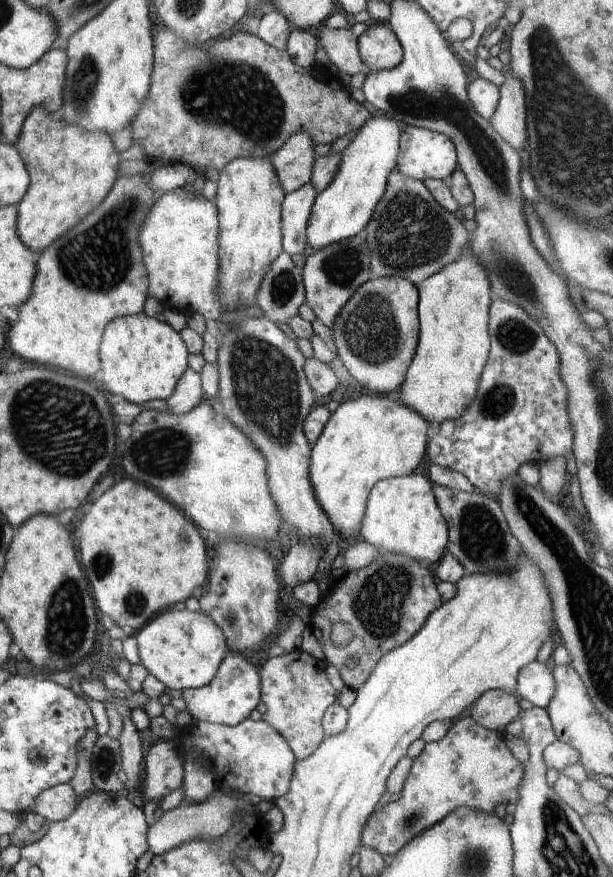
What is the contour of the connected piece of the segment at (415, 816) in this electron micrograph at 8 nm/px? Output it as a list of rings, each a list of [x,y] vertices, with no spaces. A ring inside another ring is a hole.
[[[464,716],[452,725],[442,740],[426,743],[420,755],[412,760],[412,766],[400,792],[401,798],[370,814],[364,824],[360,842],[362,846],[374,848],[382,856],[394,856],[410,840],[417,838],[442,818],[446,818],[446,814],[450,814],[456,808],[470,806],[472,810],[482,810],[492,814],[492,812],[496,813],[496,808],[500,804],[504,806],[515,804],[518,800],[518,786],[522,776],[524,776],[524,765],[516,762],[502,735],[478,726],[471,716]]]

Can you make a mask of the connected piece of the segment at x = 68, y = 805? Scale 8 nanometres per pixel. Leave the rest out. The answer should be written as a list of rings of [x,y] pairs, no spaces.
[[[58,784],[53,788],[42,790],[34,798],[30,811],[39,814],[46,822],[55,822],[68,818],[78,805],[80,798],[69,784]]]

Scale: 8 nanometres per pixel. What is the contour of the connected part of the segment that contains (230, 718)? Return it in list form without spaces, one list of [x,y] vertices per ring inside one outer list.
[[[229,651],[220,662],[216,677],[206,686],[181,690],[181,697],[186,701],[187,712],[206,723],[218,723],[226,726],[236,726],[248,719],[252,711],[261,702],[259,674],[256,667],[242,654]]]

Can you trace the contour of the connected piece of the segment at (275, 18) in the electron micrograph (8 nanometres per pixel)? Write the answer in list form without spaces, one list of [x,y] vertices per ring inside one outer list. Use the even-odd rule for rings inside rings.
[[[275,8],[262,15],[256,36],[269,46],[279,50],[287,50],[290,32],[294,28],[291,23]]]

